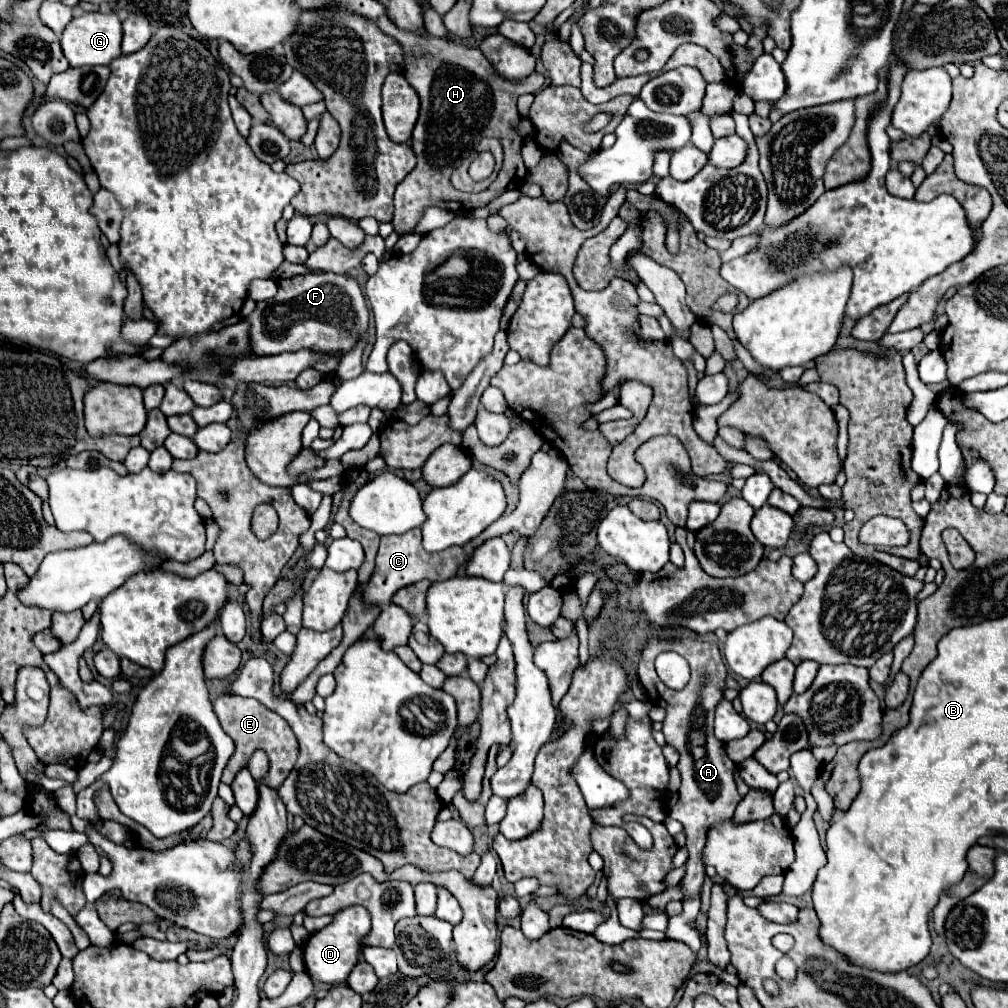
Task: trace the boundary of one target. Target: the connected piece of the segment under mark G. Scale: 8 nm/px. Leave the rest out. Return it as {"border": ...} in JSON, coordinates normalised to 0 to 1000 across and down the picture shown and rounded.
{"border":[[[85,12],[73,18],[62,32],[62,50],[69,65],[95,65],[109,63],[117,58],[121,42],[121,22],[113,12]]]}

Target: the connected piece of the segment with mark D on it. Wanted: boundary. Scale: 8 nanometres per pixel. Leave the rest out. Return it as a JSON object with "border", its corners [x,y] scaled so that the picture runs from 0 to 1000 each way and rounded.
{"border":[[[345,899],[343,903],[335,903],[329,909],[329,917],[325,917],[321,923],[315,923],[313,927],[308,927],[308,931],[300,938],[306,968],[323,976],[341,976],[345,972],[345,966],[351,962],[355,948],[359,946],[359,931],[365,929],[367,921],[369,917],[365,911],[365,903],[361,903],[359,899]]]}

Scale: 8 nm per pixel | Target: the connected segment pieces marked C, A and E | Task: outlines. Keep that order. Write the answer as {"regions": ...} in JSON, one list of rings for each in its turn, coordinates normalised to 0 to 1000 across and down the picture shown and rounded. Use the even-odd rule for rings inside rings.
{"regions":[[[[409,524],[403,530],[395,532],[377,532],[377,546],[373,552],[373,563],[369,567],[369,573],[363,577],[359,585],[361,601],[373,601],[381,603],[389,597],[389,591],[393,585],[417,577],[417,575],[427,575],[427,577],[440,577],[446,571],[452,571],[454,565],[462,560],[462,546],[458,542],[446,542],[444,546],[438,546],[437,550],[427,550],[419,544],[419,530],[417,524]],[[448,554],[448,560],[446,560]]],[[[645,633],[633,657],[633,671],[635,671],[637,681],[643,687],[643,694],[647,698],[655,698],[661,704],[657,726],[661,730],[661,736],[669,740],[675,748],[671,762],[677,768],[677,778],[673,784],[673,796],[667,800],[667,804],[663,804],[663,810],[677,815],[679,827],[681,827],[681,843],[683,843],[683,853],[679,857],[681,867],[675,873],[673,881],[679,887],[679,891],[690,891],[696,885],[696,875],[698,875],[696,841],[698,841],[700,823],[712,813],[726,812],[732,796],[744,784],[734,774],[732,760],[722,752],[718,738],[708,730],[708,700],[716,692],[716,687],[718,687],[720,661],[716,657],[716,651],[710,639],[704,639],[698,635],[685,635],[685,633],[677,633],[669,637]],[[655,645],[669,645],[683,655],[687,663],[687,673],[679,685],[671,687],[655,677],[651,663],[649,663],[649,655],[655,649]]],[[[232,688],[214,692],[212,694],[212,706],[214,706],[222,726],[234,738],[234,744],[232,744],[230,752],[226,754],[226,760],[220,766],[220,776],[228,778],[232,774],[234,766],[244,760],[246,752],[250,750],[250,744],[260,742],[260,744],[266,746],[266,752],[268,752],[268,764],[266,764],[266,770],[262,772],[262,776],[268,782],[278,782],[282,772],[286,772],[286,768],[288,768],[288,764],[290,764],[290,760],[296,752],[296,736],[294,736],[294,730],[290,728],[290,722],[286,720],[286,716],[282,716],[282,712],[278,712],[274,706],[266,704],[256,694],[242,692],[242,690],[232,690]]]]}

